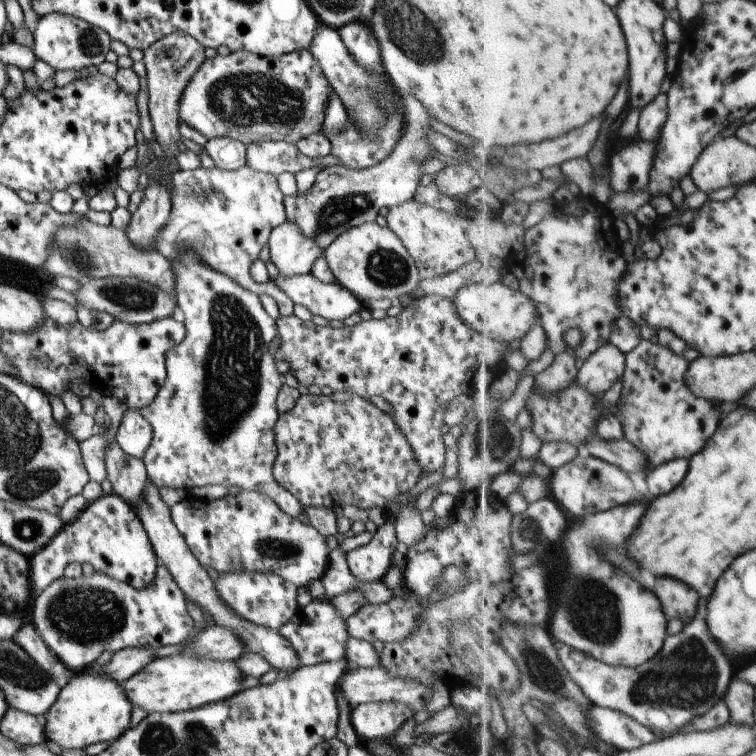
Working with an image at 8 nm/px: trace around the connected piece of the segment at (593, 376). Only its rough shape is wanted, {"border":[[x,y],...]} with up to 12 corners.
{"border":[[606,344],[579,370],[578,382],[602,398],[627,374],[627,354]]}

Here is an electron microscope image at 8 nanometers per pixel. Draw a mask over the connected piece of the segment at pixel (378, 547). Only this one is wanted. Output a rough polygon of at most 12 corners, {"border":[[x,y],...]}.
{"border":[[393,519],[346,555],[362,582],[383,581],[398,546]]}

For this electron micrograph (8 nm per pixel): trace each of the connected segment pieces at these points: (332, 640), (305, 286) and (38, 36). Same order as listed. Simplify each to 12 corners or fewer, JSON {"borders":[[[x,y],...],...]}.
{"borders":[[[328,598],[298,609],[278,632],[300,667],[345,658],[345,618]],[[304,276],[276,285],[316,320],[345,320],[362,309],[349,290]],[[60,12],[32,31],[37,58],[58,70],[99,66],[110,35]]]}

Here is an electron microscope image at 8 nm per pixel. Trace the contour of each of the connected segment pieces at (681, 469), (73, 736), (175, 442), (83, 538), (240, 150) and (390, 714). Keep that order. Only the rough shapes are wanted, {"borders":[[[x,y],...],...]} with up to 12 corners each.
{"borders":[[[676,459],[646,477],[656,498],[687,479],[691,460]],[[97,667],[41,721],[60,750],[115,741],[134,707]],[[196,252],[185,314],[140,410],[158,488],[272,498],[275,319]],[[118,494],[89,503],[30,562],[32,598],[70,563],[134,588],[153,546]],[[230,137],[208,139],[204,148],[218,168],[246,165],[246,145]],[[402,702],[360,703],[351,725],[360,741],[390,738],[412,716]]]}

